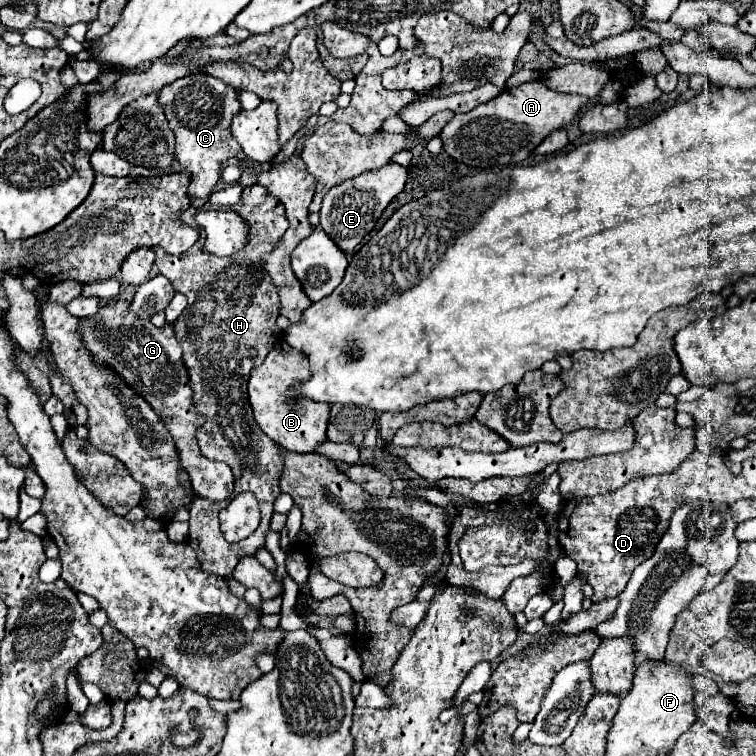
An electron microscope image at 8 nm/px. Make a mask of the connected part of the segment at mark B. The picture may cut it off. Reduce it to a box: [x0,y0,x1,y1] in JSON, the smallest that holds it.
[248,339,330,453]

